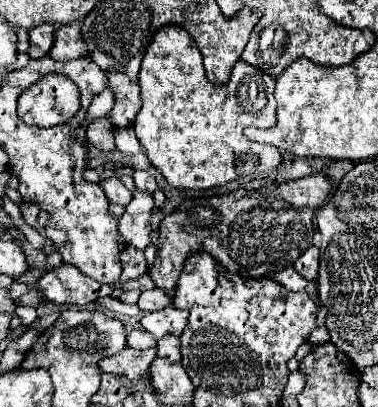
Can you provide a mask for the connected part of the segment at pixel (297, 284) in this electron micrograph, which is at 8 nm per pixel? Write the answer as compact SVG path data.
M288 266L286 270L274 274L274 280L280 282L286 290L292 290L292 292L298 292L298 290L304 290L308 280L302 278L302 274L298 274L298 270L294 270L294 266Z

